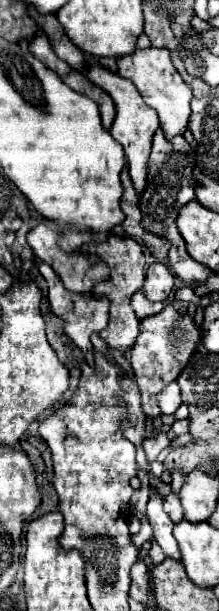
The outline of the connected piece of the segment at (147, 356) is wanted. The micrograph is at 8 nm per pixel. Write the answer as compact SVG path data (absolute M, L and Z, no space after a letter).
M169 302L169 314L177 316L177 322L171 316L167 316L167 308L155 316L143 318L139 338L137 338L135 346L131 348L131 352L127 354L133 374L135 374L135 382L139 386L143 412L149 418L161 414L157 396L161 394L161 390L167 384L171 384L179 378L179 374L189 366L191 356L197 352L197 346L201 344L201 328L195 324L195 318L189 316L189 312L181 312L179 308L173 306L173 302Z

